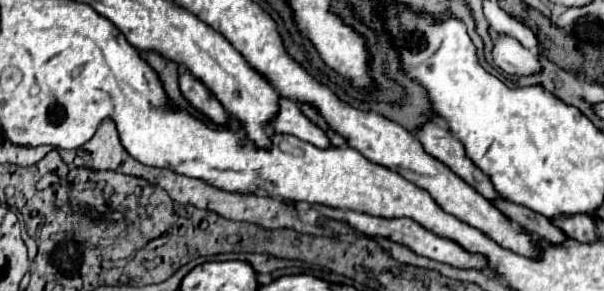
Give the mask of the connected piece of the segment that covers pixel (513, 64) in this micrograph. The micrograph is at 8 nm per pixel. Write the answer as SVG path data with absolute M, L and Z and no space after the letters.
M495 35L493 59L505 73L511 75L531 75L541 69L537 55L509 35Z

